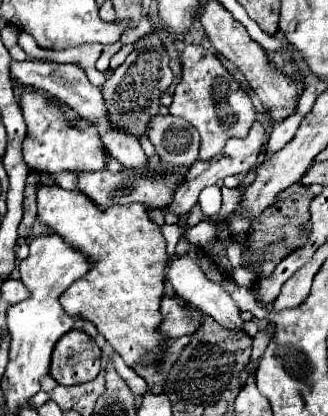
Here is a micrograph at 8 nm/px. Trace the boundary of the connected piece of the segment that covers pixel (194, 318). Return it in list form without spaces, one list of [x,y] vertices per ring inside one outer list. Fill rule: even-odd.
[[[163,297],[163,301],[161,301],[161,315],[163,315],[163,321],[161,321],[157,331],[165,339],[177,339],[181,335],[193,333],[199,327],[201,311],[197,311],[197,309],[185,311],[183,309],[183,301]]]

